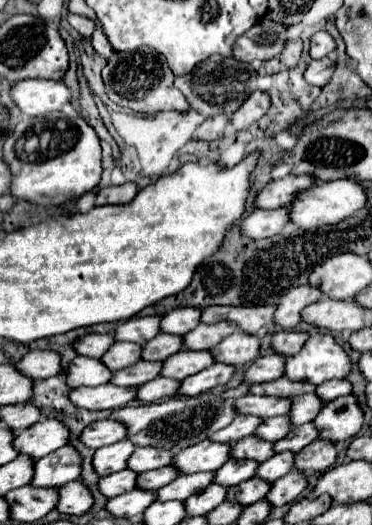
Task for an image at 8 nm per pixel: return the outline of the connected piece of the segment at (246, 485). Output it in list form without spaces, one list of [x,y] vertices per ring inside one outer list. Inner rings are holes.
[[[244,480],[238,486],[230,486],[226,490],[226,500],[228,502],[238,502],[242,506],[250,506],[258,500],[262,500],[266,496],[266,490],[270,488],[270,484],[264,484],[264,480]]]

